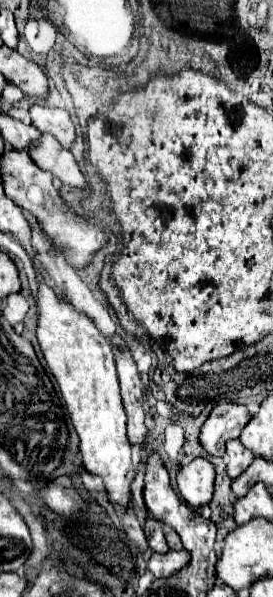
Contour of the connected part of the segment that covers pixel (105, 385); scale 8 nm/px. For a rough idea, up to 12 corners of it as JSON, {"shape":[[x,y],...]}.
{"shape":[[39,281],[37,339],[109,501],[133,503],[109,339]]}

